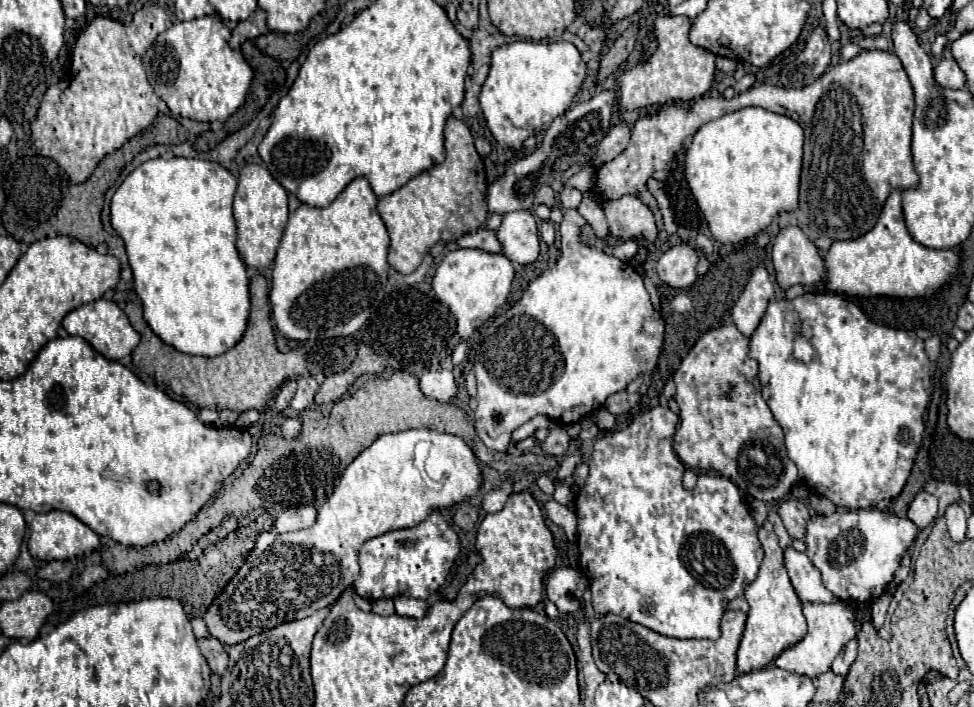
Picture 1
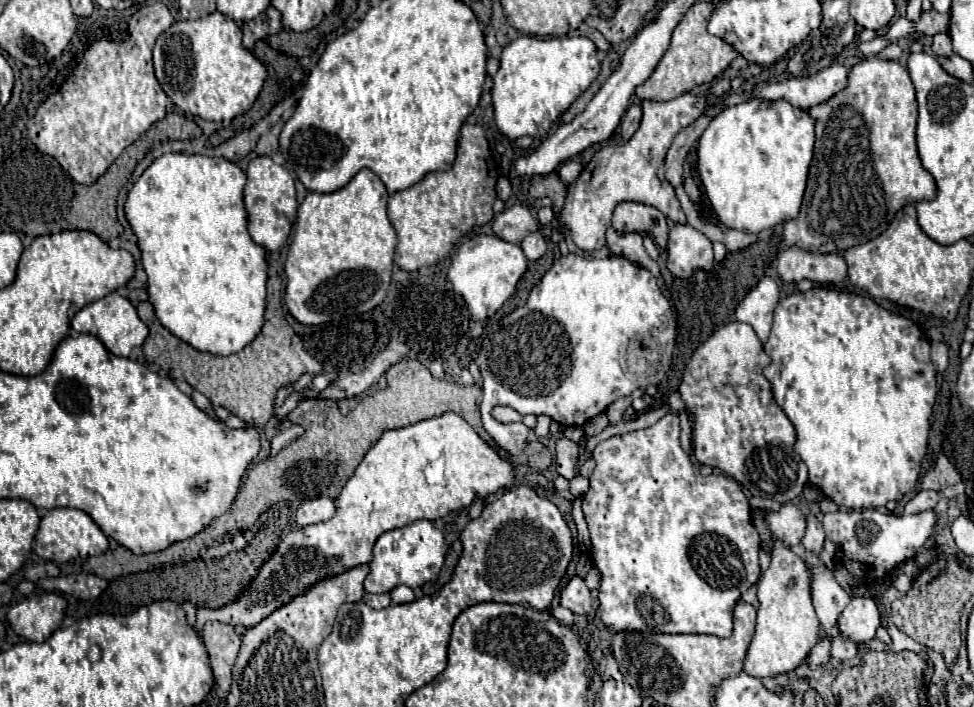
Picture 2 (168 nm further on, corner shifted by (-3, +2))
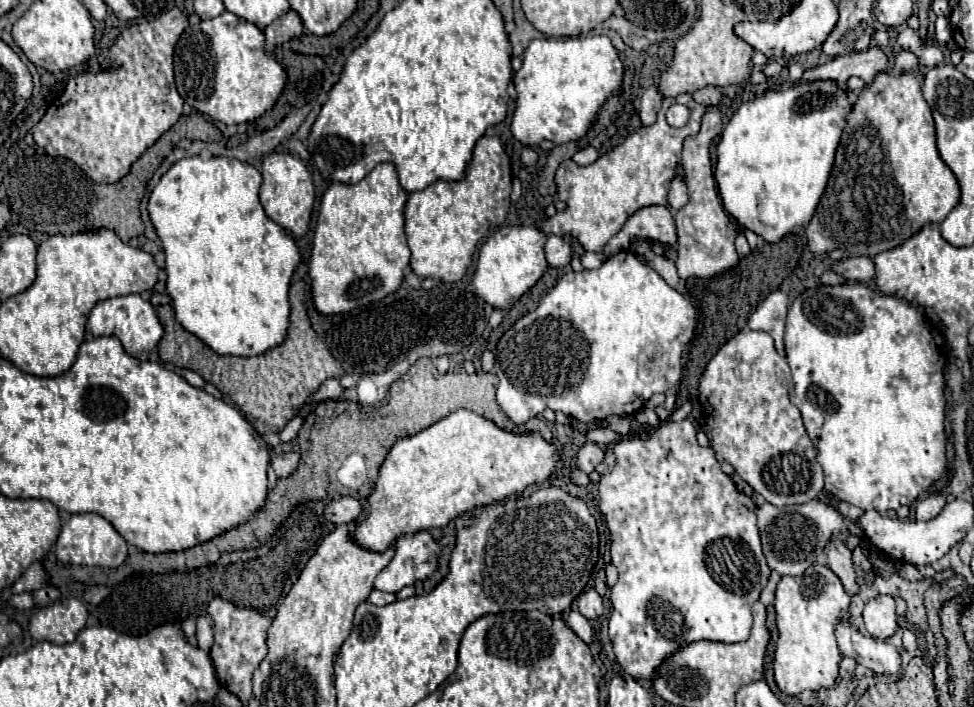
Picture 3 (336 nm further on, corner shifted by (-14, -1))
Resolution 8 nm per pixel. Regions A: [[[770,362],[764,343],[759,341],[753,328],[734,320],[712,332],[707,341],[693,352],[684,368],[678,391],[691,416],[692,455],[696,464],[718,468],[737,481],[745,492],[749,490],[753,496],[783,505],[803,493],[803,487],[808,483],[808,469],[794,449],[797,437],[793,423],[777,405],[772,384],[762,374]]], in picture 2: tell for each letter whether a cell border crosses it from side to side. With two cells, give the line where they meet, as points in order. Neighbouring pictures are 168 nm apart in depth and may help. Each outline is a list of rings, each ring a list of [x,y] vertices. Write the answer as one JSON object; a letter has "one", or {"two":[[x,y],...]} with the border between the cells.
{"A":"one"}

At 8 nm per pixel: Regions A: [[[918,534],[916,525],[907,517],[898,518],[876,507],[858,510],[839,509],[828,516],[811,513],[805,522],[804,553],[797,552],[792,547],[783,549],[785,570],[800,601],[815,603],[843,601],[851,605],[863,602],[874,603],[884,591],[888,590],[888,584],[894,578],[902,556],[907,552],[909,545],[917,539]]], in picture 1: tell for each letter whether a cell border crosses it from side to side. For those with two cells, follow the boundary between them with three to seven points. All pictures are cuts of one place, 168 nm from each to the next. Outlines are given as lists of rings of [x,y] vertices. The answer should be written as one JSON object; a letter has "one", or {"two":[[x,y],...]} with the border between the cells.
{"A":{"two":[[802,553],[819,572],[822,584],[838,600]]}}

